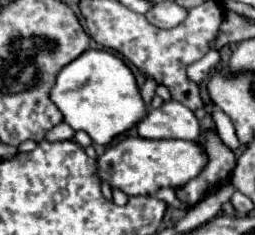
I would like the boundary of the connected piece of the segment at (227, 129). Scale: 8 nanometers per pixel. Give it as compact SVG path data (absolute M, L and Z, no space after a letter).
M205 103L205 109L207 109L207 113L213 117L221 141L223 141L227 147L237 149L237 147L239 147L239 139L237 139L237 135L235 135L235 127L233 127L233 123L229 121L229 117L227 117L221 109L217 109L215 105L211 105L211 103Z

